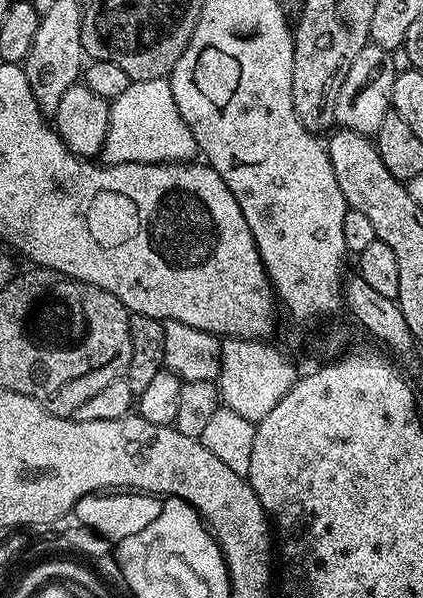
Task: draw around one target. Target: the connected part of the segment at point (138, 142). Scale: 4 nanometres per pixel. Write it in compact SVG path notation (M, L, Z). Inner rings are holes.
M165 77L132 81L125 92L117 95L115 101L110 102L109 131L105 135L105 143L101 154L102 160L108 165L124 165L125 163L163 163L165 161L196 160L199 153L197 139L193 139L193 131L189 131L189 123L181 119L181 111L177 111L177 103L173 99L173 87Z

